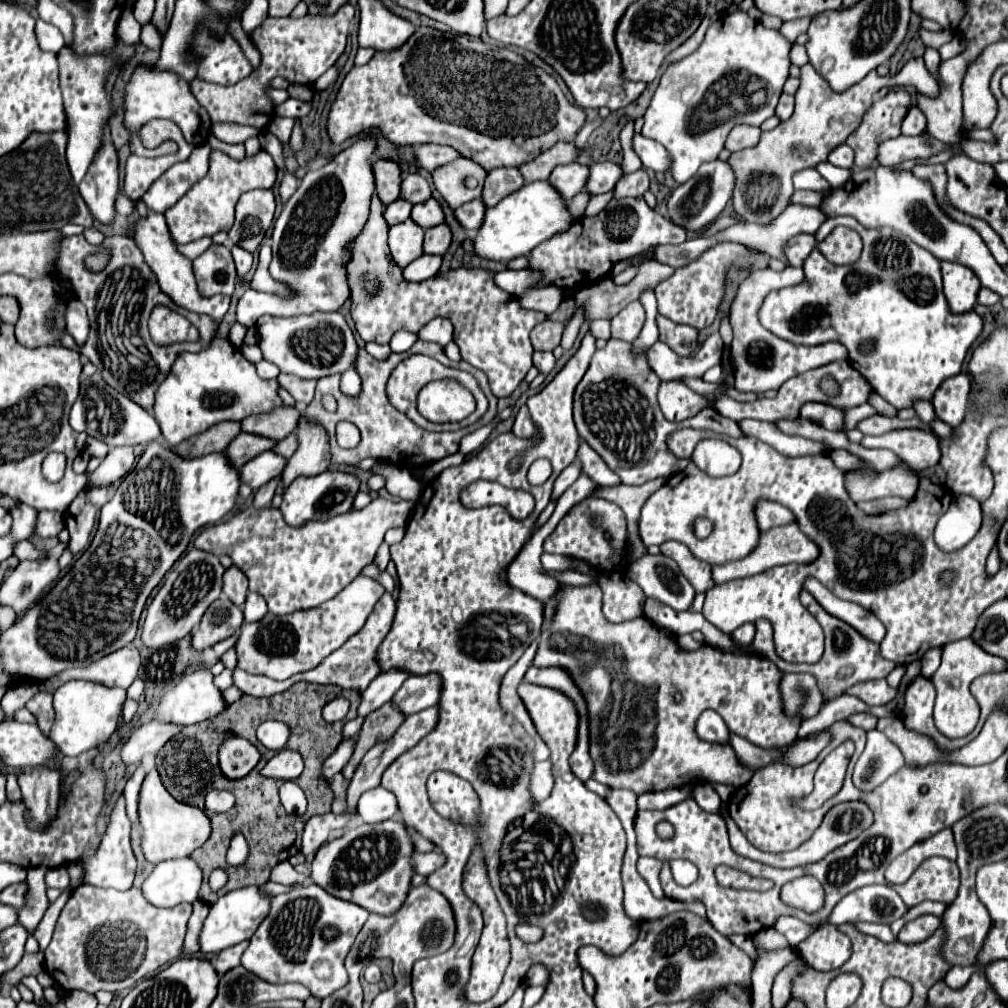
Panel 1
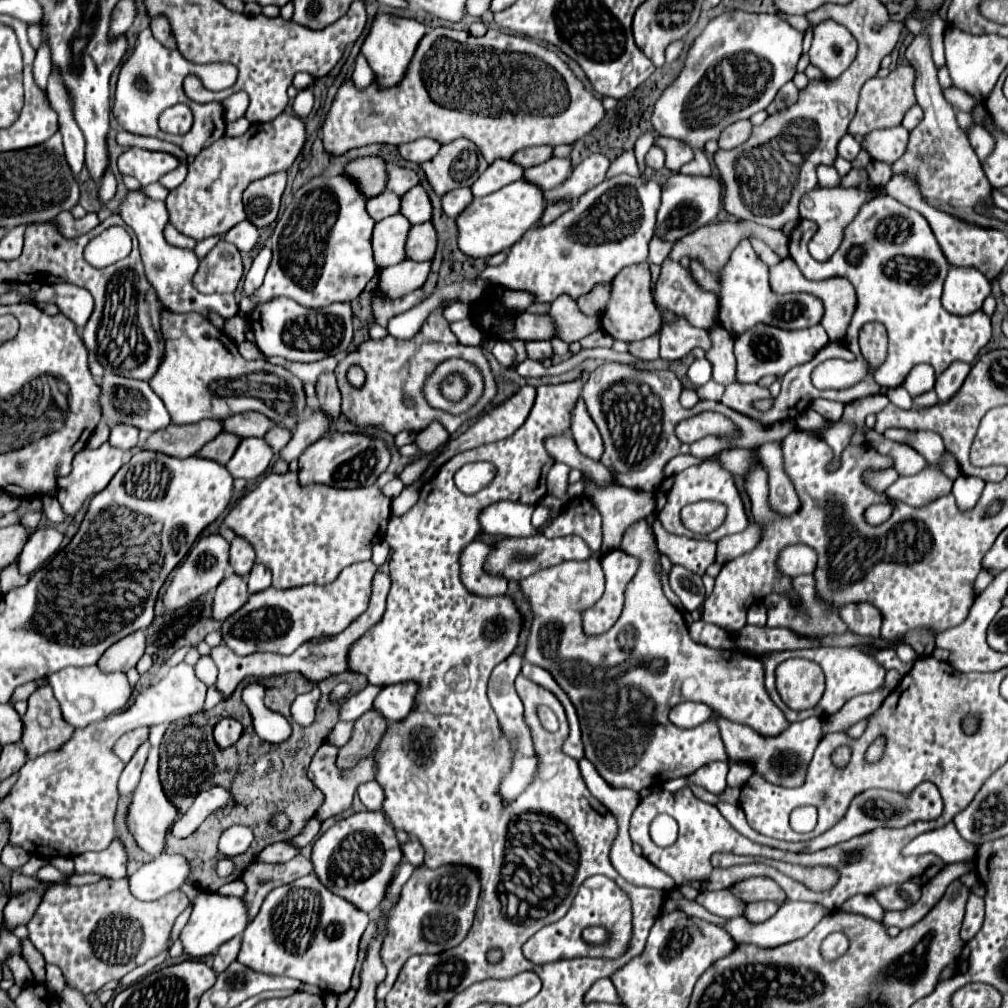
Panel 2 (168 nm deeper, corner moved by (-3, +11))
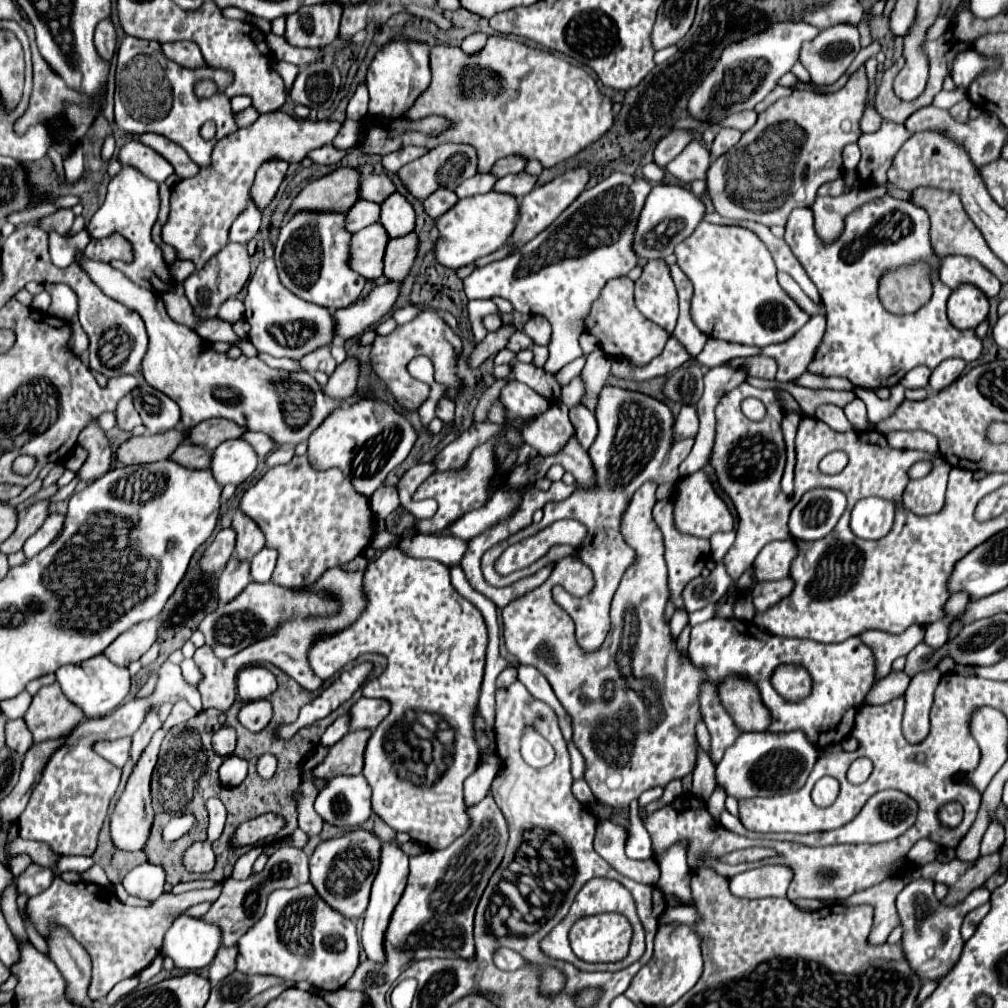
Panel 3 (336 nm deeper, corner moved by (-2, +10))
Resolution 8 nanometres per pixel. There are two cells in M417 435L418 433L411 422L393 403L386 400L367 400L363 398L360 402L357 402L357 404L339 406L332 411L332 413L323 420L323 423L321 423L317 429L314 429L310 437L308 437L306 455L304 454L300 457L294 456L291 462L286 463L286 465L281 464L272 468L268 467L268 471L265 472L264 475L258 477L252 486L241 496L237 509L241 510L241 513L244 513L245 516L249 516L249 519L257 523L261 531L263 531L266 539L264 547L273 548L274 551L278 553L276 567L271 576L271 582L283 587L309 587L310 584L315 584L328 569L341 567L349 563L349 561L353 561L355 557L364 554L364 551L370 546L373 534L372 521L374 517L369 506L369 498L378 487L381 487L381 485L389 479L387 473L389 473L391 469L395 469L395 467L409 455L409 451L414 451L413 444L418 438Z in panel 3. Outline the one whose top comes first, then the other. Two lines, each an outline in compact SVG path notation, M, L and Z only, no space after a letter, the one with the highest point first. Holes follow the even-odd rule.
M363 398L357 404L339 406L323 420L323 423L317 429L311 432L307 440L306 457L316 471L329 468L340 469L358 493L370 498L372 493L389 479L387 473L391 469L395 469L409 455L409 451L414 451L413 444L418 438L417 435L418 433L411 422L393 403L386 400L367 400Z
M306 455L294 456L286 465L268 467L268 471L252 484L241 496L238 510L249 516L265 535L264 547L273 548L278 557L271 582L283 587L309 587L323 576L325 571L341 567L355 557L364 554L370 546L373 534L373 512L369 498L358 493L340 469L316 471Z

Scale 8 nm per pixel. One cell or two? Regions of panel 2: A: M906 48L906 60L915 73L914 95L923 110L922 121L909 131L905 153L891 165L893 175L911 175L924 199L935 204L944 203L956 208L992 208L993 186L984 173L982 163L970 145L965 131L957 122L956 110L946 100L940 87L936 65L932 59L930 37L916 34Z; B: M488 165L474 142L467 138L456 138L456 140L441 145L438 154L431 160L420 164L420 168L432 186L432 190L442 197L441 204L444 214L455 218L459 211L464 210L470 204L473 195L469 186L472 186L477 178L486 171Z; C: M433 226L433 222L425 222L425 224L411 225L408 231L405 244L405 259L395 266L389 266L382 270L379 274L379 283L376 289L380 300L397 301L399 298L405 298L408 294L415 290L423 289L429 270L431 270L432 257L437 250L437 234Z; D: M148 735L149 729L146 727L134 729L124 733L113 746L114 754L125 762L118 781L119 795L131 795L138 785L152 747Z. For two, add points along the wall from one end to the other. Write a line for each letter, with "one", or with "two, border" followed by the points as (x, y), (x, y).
A: one
B: two, border (468, 187), (455, 187), (446, 191), (441, 196)
C: two, border (405, 260), (418, 261), (430, 261)
D: two, border (147, 738), (135, 751), (126, 763)

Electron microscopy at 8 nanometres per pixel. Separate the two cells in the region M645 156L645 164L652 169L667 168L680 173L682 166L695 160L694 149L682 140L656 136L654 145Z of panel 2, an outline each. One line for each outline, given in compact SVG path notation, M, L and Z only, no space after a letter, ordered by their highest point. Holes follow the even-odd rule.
M656 136L654 145L664 149L665 168L672 173L680 173L682 166L695 160L694 149L682 140Z
M653 145L645 156L645 164L652 169L659 170L665 168L665 151L660 146Z

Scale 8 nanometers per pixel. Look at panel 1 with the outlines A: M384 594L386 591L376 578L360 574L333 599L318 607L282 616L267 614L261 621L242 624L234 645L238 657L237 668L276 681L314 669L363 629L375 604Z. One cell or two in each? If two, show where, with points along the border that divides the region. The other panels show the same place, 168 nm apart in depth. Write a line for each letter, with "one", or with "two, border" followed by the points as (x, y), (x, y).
A: one

